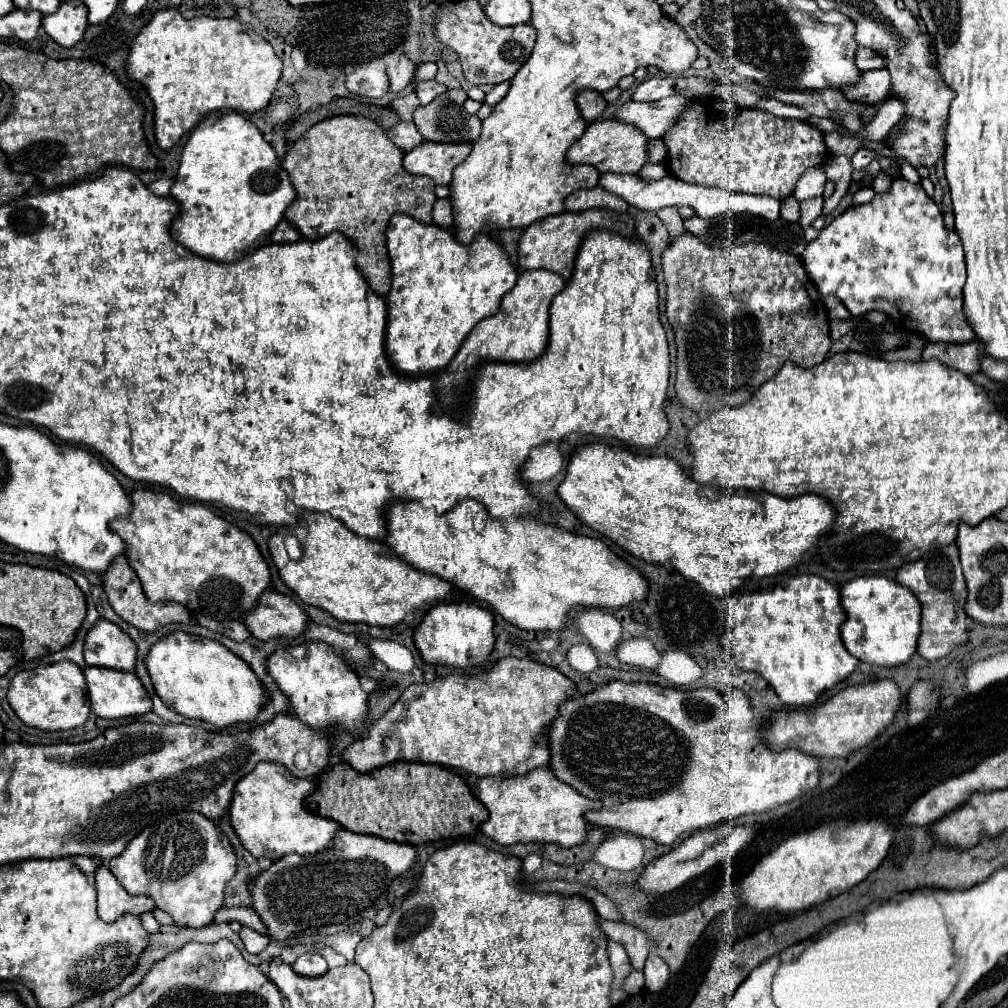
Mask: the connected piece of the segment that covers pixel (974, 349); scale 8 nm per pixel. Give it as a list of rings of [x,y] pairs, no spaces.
[[[968,342],[964,346],[948,346],[948,344],[926,344],[922,348],[922,360],[938,358],[946,366],[960,370],[966,376],[980,372],[980,362],[984,358],[984,352],[978,348],[978,342]]]

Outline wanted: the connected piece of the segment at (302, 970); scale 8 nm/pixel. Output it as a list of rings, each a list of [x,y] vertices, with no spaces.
[[[306,952],[306,954],[296,958],[296,962],[292,964],[292,970],[296,974],[300,974],[300,976],[310,976],[312,978],[312,976],[324,974],[328,970],[328,964],[326,964],[326,960],[320,954]]]

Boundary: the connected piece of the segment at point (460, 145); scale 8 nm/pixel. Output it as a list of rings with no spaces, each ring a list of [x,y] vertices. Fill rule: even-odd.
[[[422,142],[404,156],[404,168],[410,174],[428,176],[436,184],[450,184],[454,168],[466,160],[472,142]]]

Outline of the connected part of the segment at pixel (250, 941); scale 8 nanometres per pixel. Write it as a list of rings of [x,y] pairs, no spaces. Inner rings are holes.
[[[242,927],[240,930],[240,938],[244,940],[246,948],[252,952],[252,954],[258,954],[264,950],[264,946],[270,942],[268,936],[262,936],[262,934],[256,934],[254,930],[250,930],[248,927]]]

